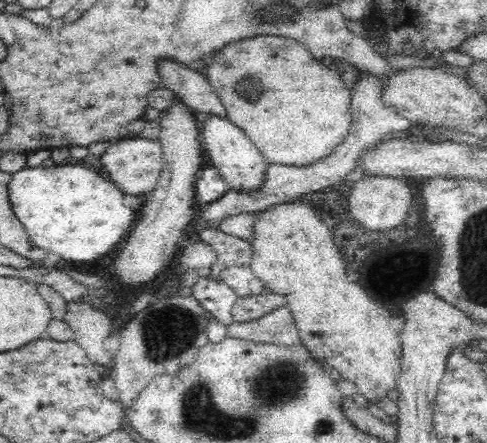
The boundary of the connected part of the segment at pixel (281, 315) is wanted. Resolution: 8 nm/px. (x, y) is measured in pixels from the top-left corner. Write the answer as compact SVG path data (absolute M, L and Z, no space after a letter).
M287 305L271 311L269 315L253 321L253 323L231 322L230 325L227 325L227 335L259 343L289 347L302 345L299 330Z

